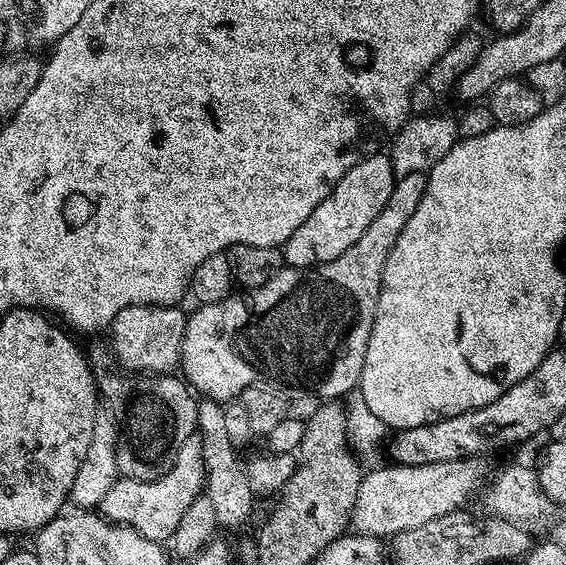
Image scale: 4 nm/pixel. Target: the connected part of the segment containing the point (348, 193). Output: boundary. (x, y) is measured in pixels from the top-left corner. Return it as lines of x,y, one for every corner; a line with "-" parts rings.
385,152
368,154
359,164
355,164
344,174
331,188
328,196
295,228
295,232
283,247
283,262
285,266
293,266
296,270
309,270
312,266
322,266
335,256
343,256
363,232
367,232
367,227
371,225
371,220
383,212
387,200
391,200
391,188
395,177
393,174
392,160

